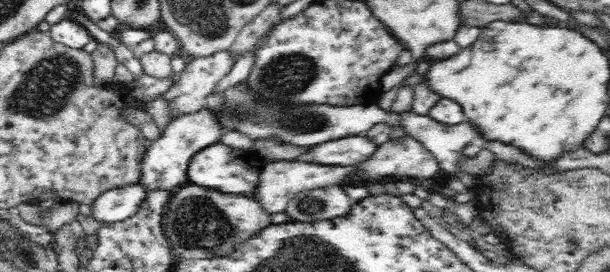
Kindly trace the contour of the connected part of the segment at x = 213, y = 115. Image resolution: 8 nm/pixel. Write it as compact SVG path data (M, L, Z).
M201 109L196 113L180 116L171 120L160 138L151 141L151 145L142 151L142 177L140 183L147 191L159 189L176 190L189 183L188 167L193 156L204 147L221 141L224 134L220 113L212 109Z

